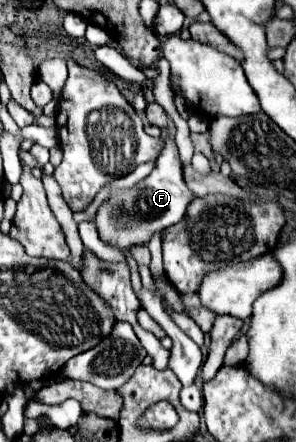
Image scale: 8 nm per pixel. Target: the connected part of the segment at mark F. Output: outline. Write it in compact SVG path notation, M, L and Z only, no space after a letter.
M171 137L165 139L165 149L159 155L159 161L151 175L139 181L133 189L115 193L105 205L99 207L95 215L95 223L99 229L99 237L111 247L129 249L131 245L147 243L155 231L167 229L181 221L187 213L189 203L195 199L191 189L187 189L183 181L183 165L179 161L177 145Z

